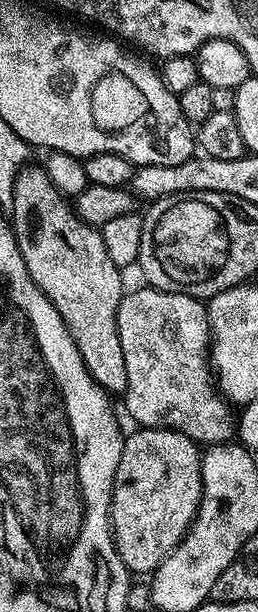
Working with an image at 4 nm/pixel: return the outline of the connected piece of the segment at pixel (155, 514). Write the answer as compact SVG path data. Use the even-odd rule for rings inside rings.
M141 427L124 436L125 444L119 457L119 469L115 469L115 483L113 484L113 496L111 497L111 509L109 510L109 521L113 524L113 544L117 546L119 557L123 565L128 567L130 572L146 571L152 573L157 570L157 566L167 556L174 551L182 539L184 539L189 528L193 525L193 520L197 517L197 511L201 507L201 456L198 444L188 439L183 433L178 431L164 431L161 427Z

